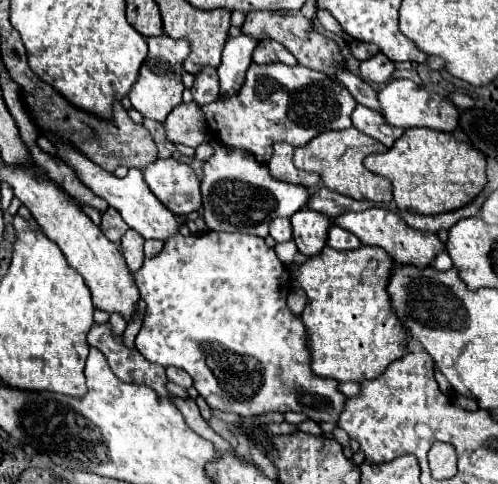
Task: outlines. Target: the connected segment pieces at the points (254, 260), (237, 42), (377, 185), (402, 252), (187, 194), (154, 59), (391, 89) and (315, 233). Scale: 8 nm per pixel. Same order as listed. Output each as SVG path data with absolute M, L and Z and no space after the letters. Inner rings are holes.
M205 232L205 234L199 234L199 236L195 236L195 234L193 236L175 234L169 242L165 242L163 250L155 258L149 258L149 260L143 262L143 266L139 268L139 272L135 276L135 282L137 282L141 298L147 302L143 328L141 328L141 332L137 334L137 340L135 340L137 350L153 364L161 364L165 368L175 366L175 368L183 368L185 372L189 372L189 376L193 378L195 390L205 398L205 402L211 408L217 408L221 412L235 412L243 418L265 414L269 410L271 412L293 410L293 412L303 412L305 416L309 416L317 424L335 422L335 418L339 418L345 396L337 390L335 380L317 378L309 370L309 350L307 350L307 344L305 344L305 326L303 326L301 318L293 316L287 308L287 294L289 294L289 288L291 288L291 276L289 276L285 264L277 258L275 250L269 248L263 238L251 236L251 234L215 234L215 232Z
M241 34L237 38L229 38L223 50L223 62L217 68L219 82L221 82L221 96L233 96L241 90L245 82L245 72L251 64L253 50L257 48L259 40Z
M347 128L347 130L329 130L323 132L319 136L315 136L309 144L295 148L295 158L293 162L297 164L297 168L307 170L307 172L317 172L321 174L323 184L329 190L335 190L339 194L351 196L355 200L367 198L371 202L391 202L391 182L383 176L377 176L373 172L369 172L363 166L365 156L369 154L377 154L377 152L385 152L387 148L373 140L371 136L365 136L363 132L359 132L357 128Z
M369 208L363 212L343 212L341 216L333 218L333 224L353 232L363 244L383 248L393 258L395 264L427 266L433 262L435 254L445 248L443 242L439 242L437 234L417 234L417 230L409 230L409 226L405 226L405 222L401 222L401 218L397 218L395 212L381 208Z
M157 158L147 164L143 178L151 192L177 216L187 216L201 208L199 180L195 172L173 158Z
M161 34L161 36L147 38L147 44L149 44L149 56L145 58L145 62L139 70L139 78L129 92L129 100L131 100L133 108L137 112L141 112L143 118L163 122L167 118L167 114L175 106L181 104L183 90L179 90L179 82L181 82L181 72L183 72L183 60L189 54L189 42L173 40L167 34Z
M391 80L389 84L385 84L383 90L379 90L377 98L381 104L381 114L391 126L399 126L399 128L423 126L423 128L433 128L441 132L451 132L457 128L455 106L451 104L451 100L447 96L439 98L439 94L431 94L411 80ZM439 102L441 102L441 112L439 112Z
M299 210L291 216L293 224L293 240L303 256L315 256L319 254L327 244L327 232L329 232L329 218L321 212L313 210Z

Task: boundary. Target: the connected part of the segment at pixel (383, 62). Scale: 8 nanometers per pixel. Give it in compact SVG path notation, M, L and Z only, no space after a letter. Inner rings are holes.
M375 54L373 58L359 64L361 78L367 82L375 82L375 84L387 82L391 78L393 70L395 70L395 66L389 58L385 58L385 54Z

